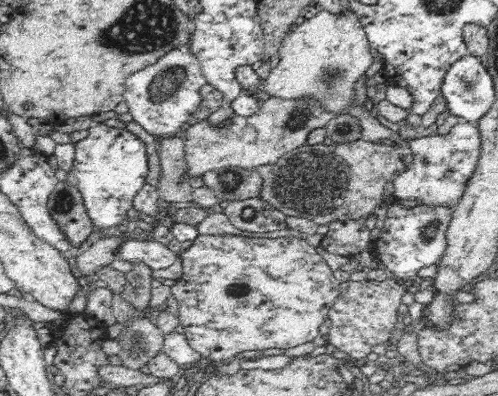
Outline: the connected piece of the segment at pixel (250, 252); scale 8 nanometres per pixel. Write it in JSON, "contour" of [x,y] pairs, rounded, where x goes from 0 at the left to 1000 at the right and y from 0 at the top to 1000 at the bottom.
{"contour":[[[400,593],[365,641],[361,641],[367,689],[363,699],[351,707],[351,717],[343,725],[347,753],[355,758],[359,770],[359,816],[371,836],[371,856],[380,866],[380,876],[404,896],[406,904],[418,909],[420,917],[442,924],[462,914],[480,891],[494,886],[528,886],[546,879],[574,884],[627,864],[643,848],[641,826],[659,803],[663,778],[669,778],[673,758],[683,740],[685,715],[673,702],[669,682],[657,669],[655,657],[612,611],[612,601],[594,598],[558,598],[558,601],[504,601],[482,593]]]}

